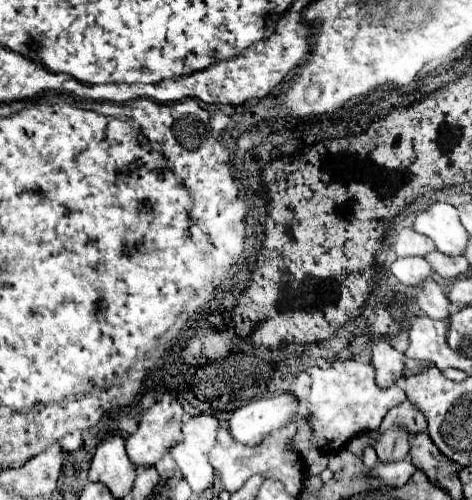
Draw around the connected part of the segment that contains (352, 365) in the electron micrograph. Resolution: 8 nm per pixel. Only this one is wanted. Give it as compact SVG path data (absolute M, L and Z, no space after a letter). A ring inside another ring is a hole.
M355 359L343 361L343 367L309 367L307 373L313 377L309 401L299 403L299 411L307 421L311 439L319 449L337 451L343 449L355 435L363 431L377 431L387 411L405 401L405 391L397 385L379 389L375 383L375 369L369 363Z

